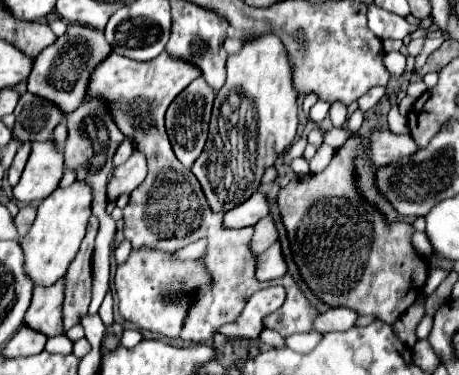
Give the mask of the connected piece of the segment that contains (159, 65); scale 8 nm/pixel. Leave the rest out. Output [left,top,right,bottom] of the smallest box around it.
[87,52,319,344]

